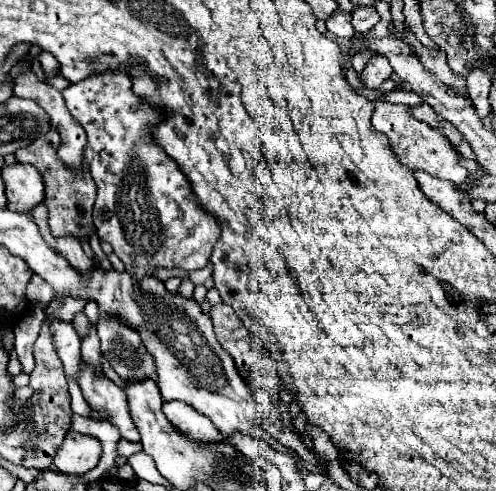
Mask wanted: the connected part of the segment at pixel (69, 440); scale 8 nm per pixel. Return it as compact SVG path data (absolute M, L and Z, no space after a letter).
M67 433L59 447L53 465L65 475L85 475L95 469L101 459L101 443L95 437Z

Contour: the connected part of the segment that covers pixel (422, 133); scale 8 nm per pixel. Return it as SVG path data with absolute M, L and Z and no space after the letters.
M375 101L375 113L373 113L371 121L373 121L373 127L377 127L377 131L381 131L389 137L393 153L397 153L399 161L405 167L427 171L429 175L447 179L457 185L463 183L463 167L459 165L457 151L451 147L451 143L439 131L431 129L423 121L417 121L411 115L411 111L407 111L407 105L393 105L393 103Z

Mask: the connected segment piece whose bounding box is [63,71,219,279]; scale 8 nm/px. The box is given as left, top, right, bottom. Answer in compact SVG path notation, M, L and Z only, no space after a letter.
M103 71L99 75L89 75L79 83L71 83L63 91L63 99L73 119L77 119L87 133L83 157L97 185L93 223L99 239L107 241L125 263L125 269L139 279L151 275L151 269L155 267L179 267L185 271L203 269L209 263L215 241L219 239L219 221L199 205L191 183L179 171L175 159L153 141L151 123L159 123L159 111L147 107L147 103L131 91L131 71Z

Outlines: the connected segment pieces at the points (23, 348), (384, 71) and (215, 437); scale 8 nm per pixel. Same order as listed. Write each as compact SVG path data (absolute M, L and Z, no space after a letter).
M34 305L32 310L17 321L14 327L15 351L22 365L22 372L31 373L35 367L33 345L45 319L43 309Z
M373 55L361 73L361 81L369 89L379 89L381 83L391 77L391 73L393 69L389 67L389 61L381 61L381 55Z
M163 401L163 413L167 415L167 421L171 421L181 435L195 439L197 443L219 443L219 441L223 441L221 431L217 431L215 425L205 415L197 413L195 409L191 409L185 403Z

